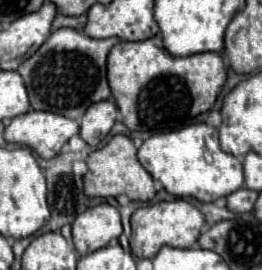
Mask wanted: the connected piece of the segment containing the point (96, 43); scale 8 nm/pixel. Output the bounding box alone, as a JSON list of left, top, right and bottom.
[18,29,118,119]

